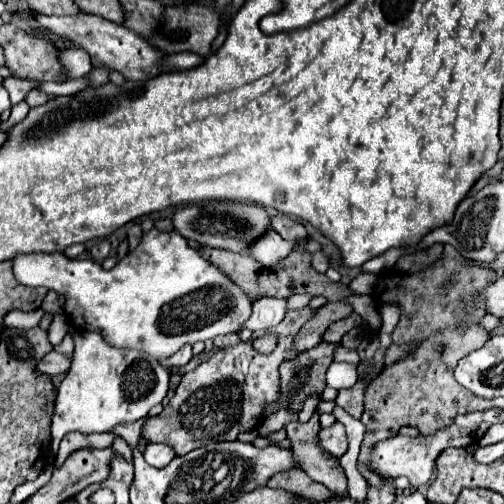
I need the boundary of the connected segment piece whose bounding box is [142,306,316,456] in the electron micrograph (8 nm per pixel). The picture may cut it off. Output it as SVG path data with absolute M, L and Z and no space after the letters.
M314 308L290 310L286 318L270 328L278 334L278 346L272 354L260 354L252 348L252 340L240 340L238 334L228 334L214 338L212 346L218 346L216 354L196 366L192 372L184 374L174 398L162 414L146 418L142 428L142 438L148 444L160 442L174 448L176 456L184 456L194 448L216 442L234 442L240 432L252 430L262 422L262 406L280 398L280 374L278 366L284 358L298 358L294 352L294 338L300 328L314 316Z

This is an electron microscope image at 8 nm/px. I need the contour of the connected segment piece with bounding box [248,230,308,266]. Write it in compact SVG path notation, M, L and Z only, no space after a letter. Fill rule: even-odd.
M268 230L268 236L262 236L258 240L258 244L252 244L252 248L248 250L262 266L272 266L280 260L284 260L284 256L288 256L298 244L306 244L308 240L298 240L298 242L290 242L284 240L278 232Z

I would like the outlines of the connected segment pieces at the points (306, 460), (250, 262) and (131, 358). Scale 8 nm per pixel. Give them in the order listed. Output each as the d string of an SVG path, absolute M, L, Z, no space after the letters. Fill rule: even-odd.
M318 414L308 422L294 420L286 426L288 438L292 440L292 454L300 460L300 468L316 482L324 484L332 494L344 498L348 496L348 478L338 458L324 450L318 442Z
M202 248L200 252L206 260L212 260L212 264L224 268L224 272L228 272L232 280L236 280L236 284L240 284L240 288L248 292L248 296L252 296L254 300L260 298L258 274L262 266L248 252L236 254L230 250L214 250L214 248Z
M100 332L74 334L72 366L58 388L56 412L52 418L51 455L56 456L61 440L70 432L108 432L120 422L146 418L150 408L166 398L168 380L168 370L142 350L114 348ZM130 368L136 370L138 378L130 378Z

